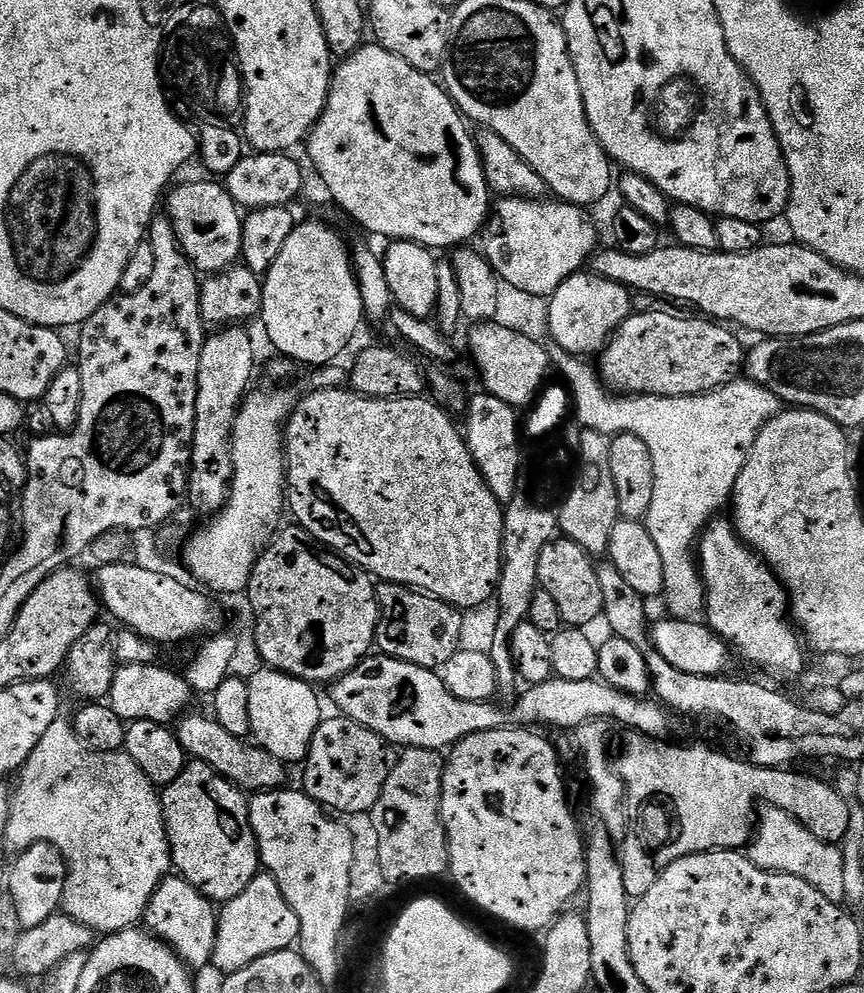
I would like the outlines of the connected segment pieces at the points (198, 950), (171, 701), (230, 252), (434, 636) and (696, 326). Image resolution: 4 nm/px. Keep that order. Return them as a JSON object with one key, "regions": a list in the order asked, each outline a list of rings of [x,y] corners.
{"regions":[[[[169,874],[164,877],[158,890],[154,890],[148,908],[144,911],[143,923],[153,936],[170,945],[189,969],[207,969],[214,954],[217,915],[213,901],[207,900],[194,886],[190,886],[183,876]]],[[[121,663],[113,674],[112,689],[109,690],[107,703],[125,722],[141,720],[162,725],[171,725],[179,721],[189,711],[188,703],[194,699],[192,687],[187,679],[168,668],[159,668],[159,663],[130,664]]],[[[196,180],[193,184],[178,184],[167,193],[166,215],[174,226],[174,234],[178,234],[178,242],[186,258],[200,274],[211,274],[231,268],[241,259],[244,229],[242,212],[235,198],[220,182],[211,184],[208,180]]],[[[387,582],[376,584],[376,601],[380,607],[380,621],[374,644],[383,655],[414,666],[438,670],[460,651],[461,609],[429,596],[427,592]]],[[[655,310],[628,316],[612,333],[611,340],[599,353],[598,375],[605,385],[622,394],[638,396],[701,396],[729,384],[741,375],[746,364],[746,348],[731,332],[731,327],[708,318],[691,320],[688,316],[675,316],[672,312]]]]}

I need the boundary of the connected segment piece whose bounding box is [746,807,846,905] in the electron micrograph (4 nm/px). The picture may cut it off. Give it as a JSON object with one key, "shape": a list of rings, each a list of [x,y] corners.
{"shape":[[[765,807],[759,813],[758,835],[751,841],[746,855],[754,862],[754,866],[768,872],[781,872],[794,878],[802,878],[802,882],[810,882],[810,886],[814,886],[814,890],[818,890],[822,898],[830,898],[830,902],[839,905],[845,903],[846,866],[843,851],[837,845],[814,838],[814,834],[810,834],[806,826],[802,826],[782,810]]]}

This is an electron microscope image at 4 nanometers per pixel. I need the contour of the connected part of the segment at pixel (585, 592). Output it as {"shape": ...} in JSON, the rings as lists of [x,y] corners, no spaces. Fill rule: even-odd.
{"shape":[[[567,538],[552,539],[538,558],[537,578],[539,587],[544,588],[546,594],[553,596],[565,625],[584,628],[603,617],[602,586],[598,586],[596,564],[593,557],[574,541]]]}

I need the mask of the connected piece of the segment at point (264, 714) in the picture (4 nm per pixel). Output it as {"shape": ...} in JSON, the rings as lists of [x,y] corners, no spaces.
{"shape":[[[261,667],[261,672],[247,677],[250,690],[250,736],[261,748],[265,748],[274,758],[278,758],[285,766],[299,765],[308,758],[308,747],[316,733],[316,727],[320,725],[322,713],[320,713],[320,700],[316,697],[317,689],[307,680],[300,680],[297,676],[287,676],[284,672],[277,672],[275,668]]]}

